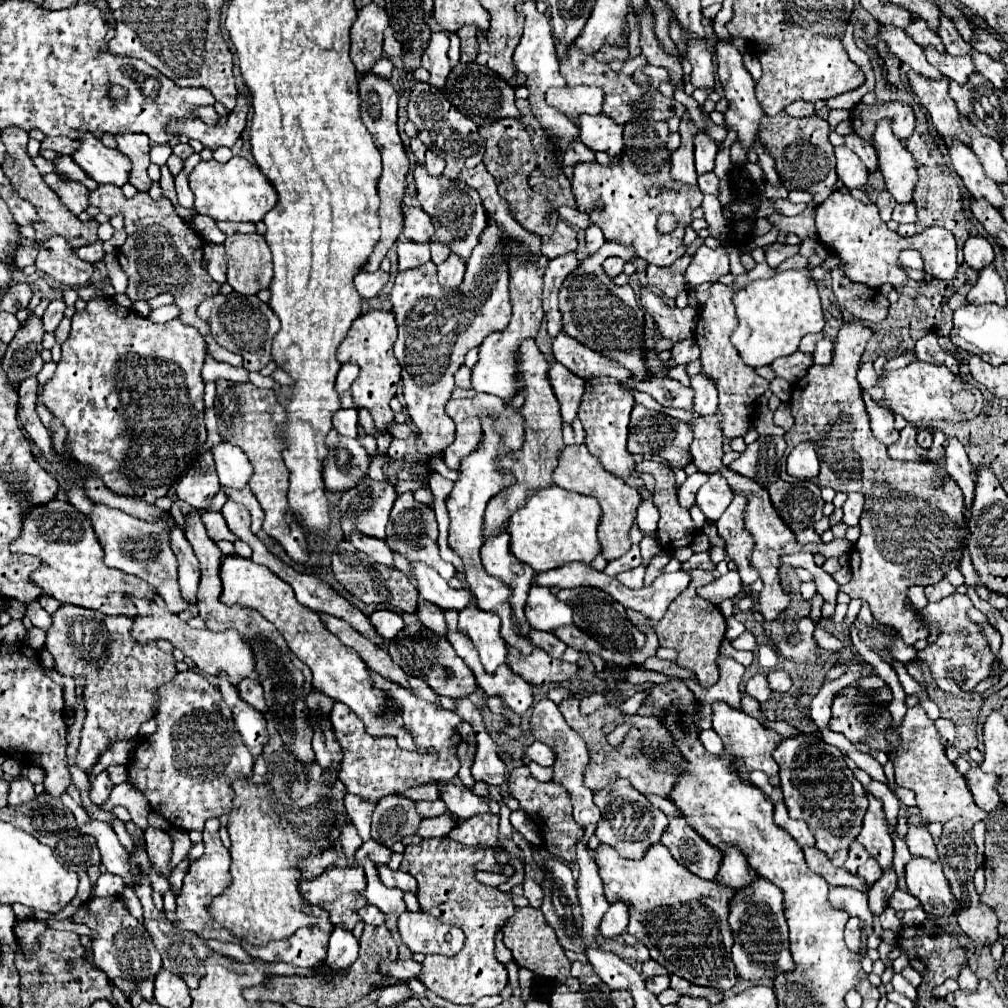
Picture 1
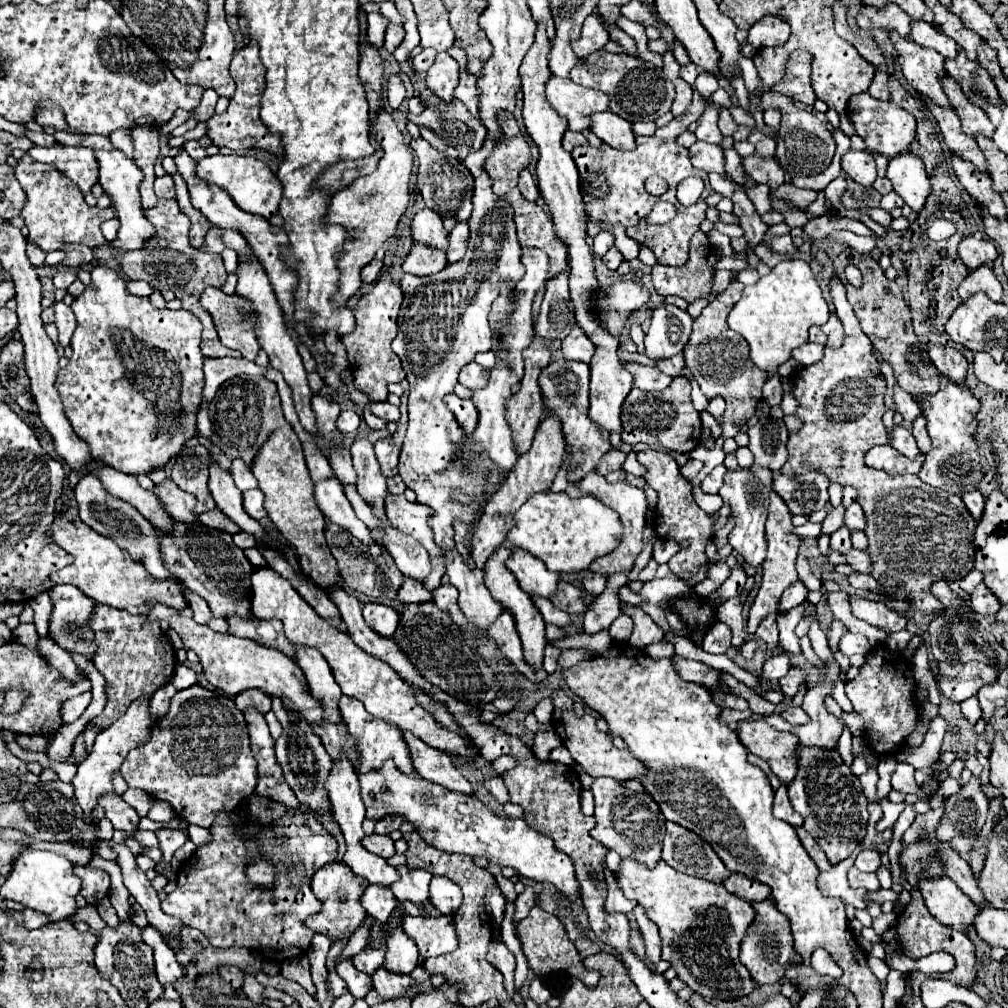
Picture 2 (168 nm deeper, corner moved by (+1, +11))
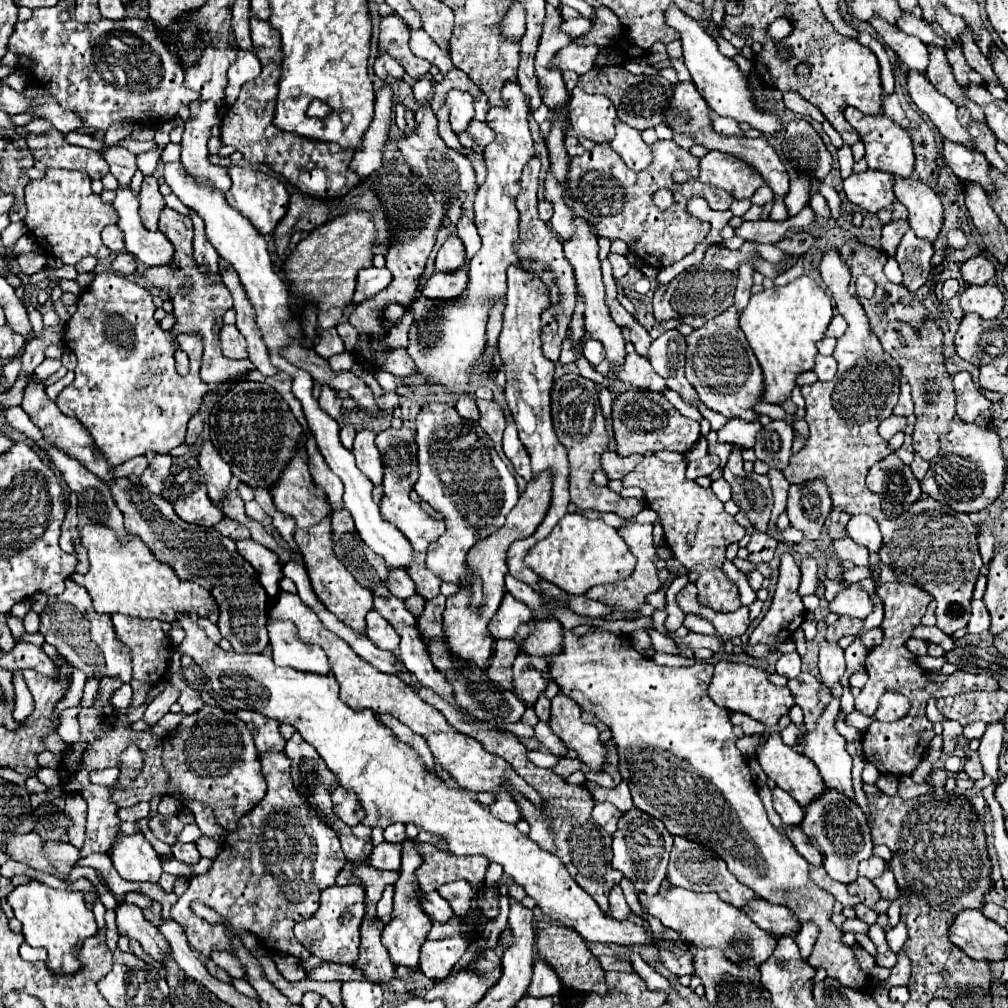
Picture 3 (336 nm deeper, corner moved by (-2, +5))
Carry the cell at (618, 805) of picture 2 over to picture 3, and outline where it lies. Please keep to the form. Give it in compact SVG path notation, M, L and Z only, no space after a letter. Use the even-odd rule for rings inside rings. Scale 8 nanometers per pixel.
M633 808L619 820L619 830L613 836L613 870L623 872L627 880L635 884L635 894L657 894L669 862L669 850L673 846L673 836L667 832L663 822L651 818L649 814Z

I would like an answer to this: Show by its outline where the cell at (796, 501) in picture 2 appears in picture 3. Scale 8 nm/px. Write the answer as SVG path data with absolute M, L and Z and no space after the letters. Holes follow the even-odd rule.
M811 480L807 484L793 484L789 488L787 514L791 526L801 530L807 540L815 542L821 536L825 518L831 512L831 496L821 480Z

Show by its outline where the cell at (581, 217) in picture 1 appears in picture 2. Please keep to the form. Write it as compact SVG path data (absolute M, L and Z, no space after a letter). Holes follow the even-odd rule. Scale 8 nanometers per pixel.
M588 218L586 220L588 224L596 224L596 226L600 226L604 232L612 232L614 234L614 246L620 250L620 254L626 258L626 260L634 260L636 256L638 256L638 242L636 240L632 240L632 238L628 238L628 234L624 232L624 228L620 228L618 224L604 224L602 220L592 220L592 218Z

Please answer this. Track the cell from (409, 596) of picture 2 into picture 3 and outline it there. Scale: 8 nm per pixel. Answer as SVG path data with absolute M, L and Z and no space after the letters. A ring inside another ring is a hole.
M391 570L391 574L387 576L387 588L393 596L401 598L401 600L407 600L409 596L417 594L415 590L415 584L413 580L407 576L405 570Z

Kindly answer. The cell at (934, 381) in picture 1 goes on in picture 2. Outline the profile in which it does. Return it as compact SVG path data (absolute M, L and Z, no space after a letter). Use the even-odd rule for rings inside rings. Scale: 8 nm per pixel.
M938 374L938 378L940 378L940 390L936 394L920 396L922 414L926 416L928 434L932 438L932 450L926 454L926 460L918 476L930 486L936 486L948 494L962 496L964 492L974 490L982 478L980 460L978 460L976 444L972 438L980 402L964 382L954 384L942 374ZM956 454L962 454L962 456L956 456Z

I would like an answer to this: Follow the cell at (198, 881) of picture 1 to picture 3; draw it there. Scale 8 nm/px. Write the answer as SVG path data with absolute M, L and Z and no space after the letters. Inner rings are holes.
M267 752L261 756L261 766L269 786L267 796L247 816L243 816L239 828L225 838L223 850L213 860L211 870L189 882L187 892L173 906L171 916L183 926L191 948L205 956L209 956L211 950L231 952L231 940L225 936L227 926L211 926L191 912L189 904L193 900L201 900L225 916L237 936L243 930L249 930L257 934L265 948L287 952L305 962L311 954L295 938L293 926L315 914L321 890L335 886L335 878L347 858L335 832L323 826L323 820L295 790L289 774L291 760L283 752Z

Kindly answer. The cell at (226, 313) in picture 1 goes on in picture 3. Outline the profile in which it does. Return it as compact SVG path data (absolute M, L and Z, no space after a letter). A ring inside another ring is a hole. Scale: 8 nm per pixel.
M223 326L221 330L221 350L225 358L241 360L247 358L247 342L235 326Z

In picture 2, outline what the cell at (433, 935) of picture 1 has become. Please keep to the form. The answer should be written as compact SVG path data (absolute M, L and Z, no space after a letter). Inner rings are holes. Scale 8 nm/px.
M404 916L402 930L416 942L424 958L448 954L458 948L458 936L452 924L452 916Z

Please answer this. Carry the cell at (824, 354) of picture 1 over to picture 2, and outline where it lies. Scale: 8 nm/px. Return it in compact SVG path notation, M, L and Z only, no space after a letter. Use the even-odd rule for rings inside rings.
M830 316L828 322L822 326L822 332L826 334L826 348L840 348L842 338L844 338L844 328L838 320L838 316Z

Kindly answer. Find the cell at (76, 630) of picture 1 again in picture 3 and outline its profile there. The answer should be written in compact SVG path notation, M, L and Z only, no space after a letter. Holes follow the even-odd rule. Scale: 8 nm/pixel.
M113 614L111 618L113 618L119 640L131 648L131 656L133 656L133 680L131 680L133 704L131 704L131 708L139 708L145 704L145 696L147 696L149 688L155 682L159 682L163 678L163 674L167 672L169 658L171 658L171 644L169 644L167 634L161 630L159 620L143 620L143 618L123 616L123 614Z

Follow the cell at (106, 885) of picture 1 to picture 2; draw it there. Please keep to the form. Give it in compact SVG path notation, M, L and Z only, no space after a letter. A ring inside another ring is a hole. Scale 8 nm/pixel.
M76 866L74 874L82 880L80 894L90 904L98 904L108 894L108 888L110 888L108 872L98 870L98 868L90 868L90 866Z

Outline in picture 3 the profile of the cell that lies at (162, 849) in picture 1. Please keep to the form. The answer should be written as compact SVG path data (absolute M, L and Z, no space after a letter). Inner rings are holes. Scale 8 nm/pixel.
M177 842L177 844L171 848L171 852L173 852L173 858L175 858L175 860L181 860L181 862L185 862L185 864L197 864L199 858L201 858L195 844L181 844L181 842Z

